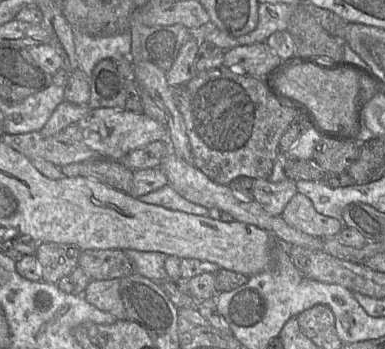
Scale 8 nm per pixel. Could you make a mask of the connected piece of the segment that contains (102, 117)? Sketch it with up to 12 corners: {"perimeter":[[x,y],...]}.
{"perimeter":[[90,109],[77,124],[86,146],[121,160],[167,139],[142,112]]}

